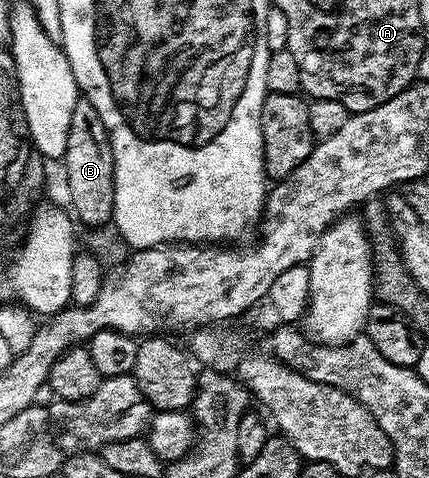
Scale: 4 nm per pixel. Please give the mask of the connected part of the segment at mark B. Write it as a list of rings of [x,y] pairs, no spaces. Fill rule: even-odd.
[[[78,98],[75,110],[71,114],[71,130],[67,130],[67,150],[63,157],[65,164],[65,184],[69,187],[69,204],[72,215],[78,225],[86,224],[86,229],[97,230],[108,225],[113,219],[115,210],[115,158],[111,138],[107,134],[107,126],[103,126],[103,118],[99,118],[99,110],[91,106],[91,102]]]

